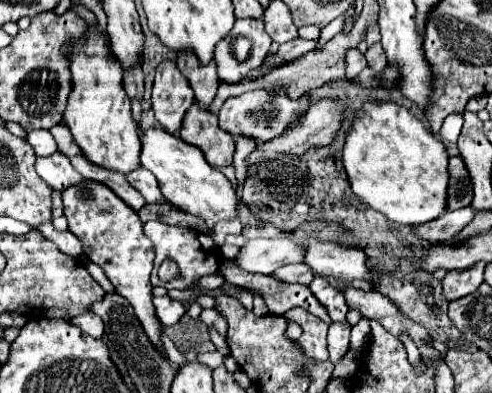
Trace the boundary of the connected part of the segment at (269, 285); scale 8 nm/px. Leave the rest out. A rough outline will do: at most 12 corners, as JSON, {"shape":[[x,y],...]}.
{"shape":[[224,266],[222,274],[234,286],[260,292],[268,310],[282,316],[302,306],[328,314],[312,298],[308,286],[278,282]]}

